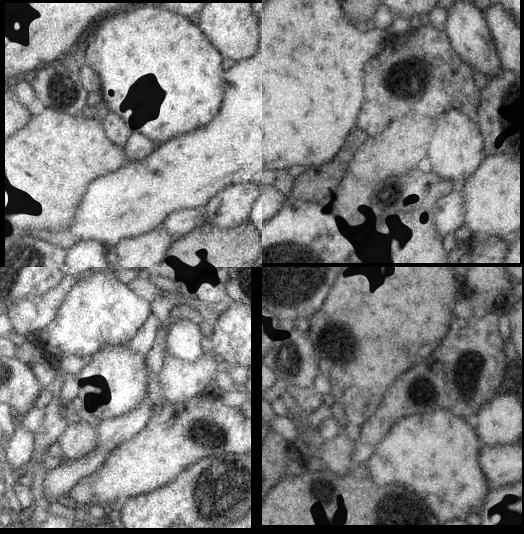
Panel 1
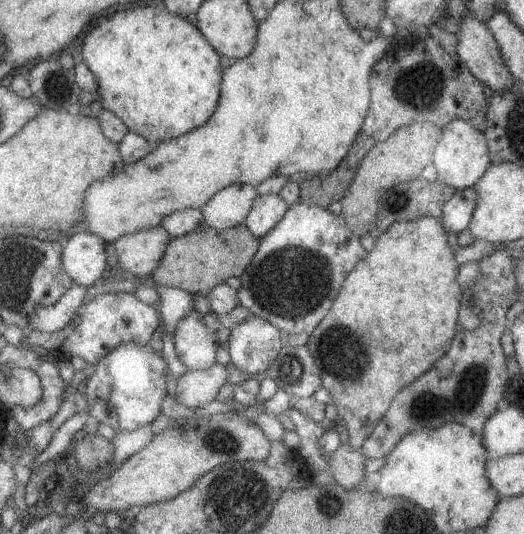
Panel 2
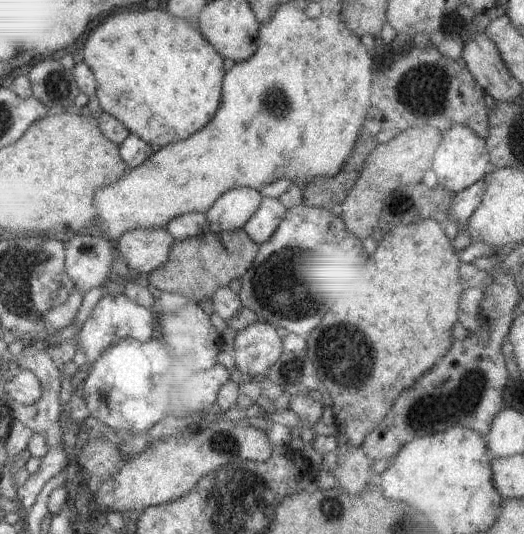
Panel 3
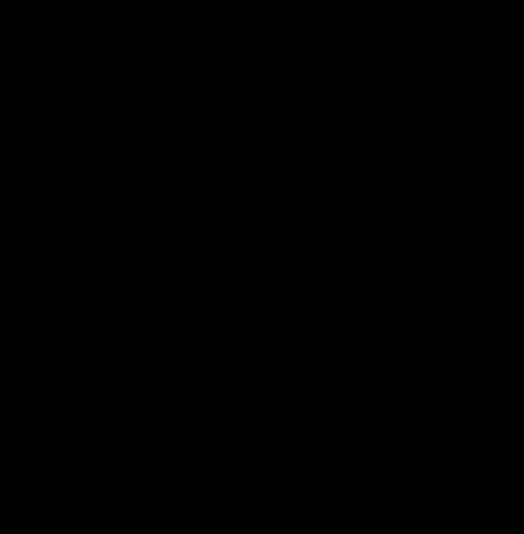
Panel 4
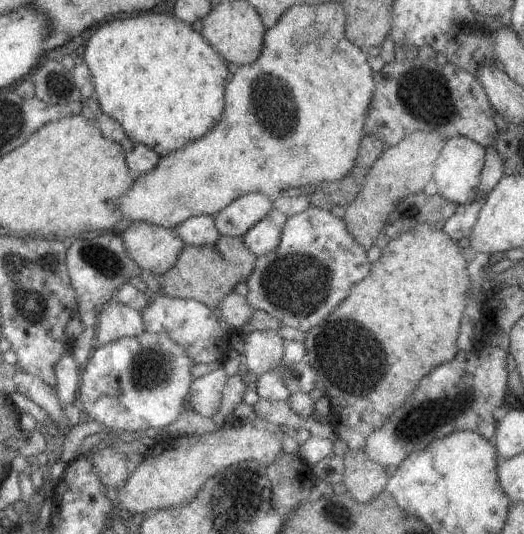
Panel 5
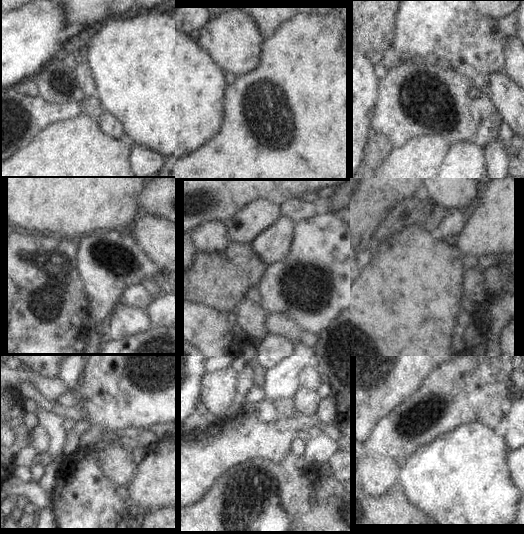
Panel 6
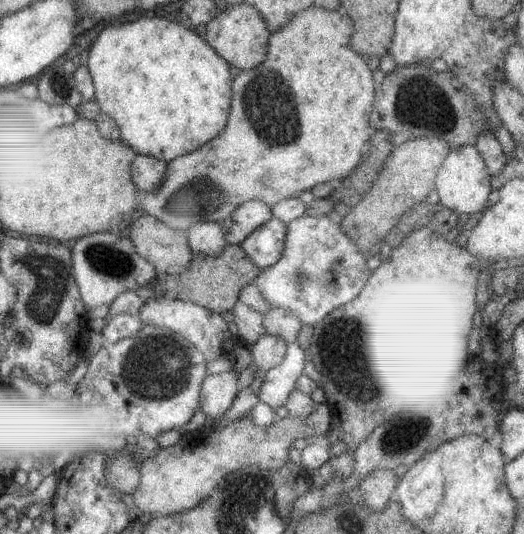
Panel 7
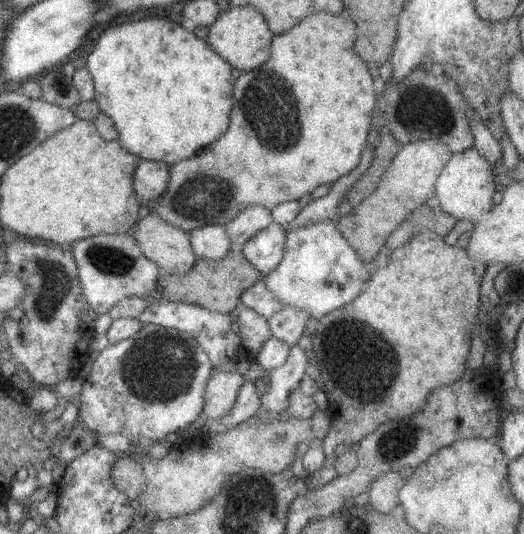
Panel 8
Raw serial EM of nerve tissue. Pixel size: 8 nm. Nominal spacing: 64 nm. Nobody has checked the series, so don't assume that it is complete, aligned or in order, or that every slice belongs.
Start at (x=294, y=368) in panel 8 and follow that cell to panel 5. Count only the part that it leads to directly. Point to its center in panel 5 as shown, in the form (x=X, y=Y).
(x=270, y=386)

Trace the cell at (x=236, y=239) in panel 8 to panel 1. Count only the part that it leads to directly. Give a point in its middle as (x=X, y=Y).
(x=230, y=208)

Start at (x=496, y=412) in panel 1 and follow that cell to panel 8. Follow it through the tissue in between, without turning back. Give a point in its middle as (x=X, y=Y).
(x=520, y=432)

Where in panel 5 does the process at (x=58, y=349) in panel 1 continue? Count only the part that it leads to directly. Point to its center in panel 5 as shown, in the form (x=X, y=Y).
(x=115, y=321)

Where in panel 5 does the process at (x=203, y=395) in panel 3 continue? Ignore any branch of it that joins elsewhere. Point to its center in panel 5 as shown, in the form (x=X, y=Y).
(x=206, y=392)

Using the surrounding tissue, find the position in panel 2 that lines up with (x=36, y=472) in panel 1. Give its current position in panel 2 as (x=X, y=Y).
(x=47, y=479)

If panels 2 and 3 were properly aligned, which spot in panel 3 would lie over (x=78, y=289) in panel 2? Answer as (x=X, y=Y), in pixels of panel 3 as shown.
(x=78, y=289)

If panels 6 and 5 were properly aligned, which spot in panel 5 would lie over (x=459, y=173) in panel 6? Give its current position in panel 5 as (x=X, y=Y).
(x=456, y=172)

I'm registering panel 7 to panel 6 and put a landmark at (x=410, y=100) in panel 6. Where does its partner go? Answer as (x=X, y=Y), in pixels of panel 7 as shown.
(x=407, y=99)

